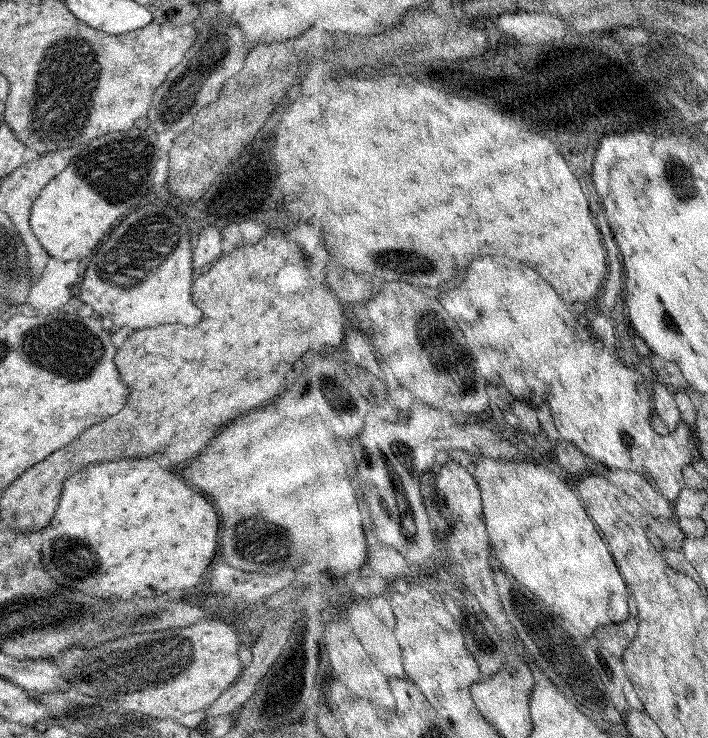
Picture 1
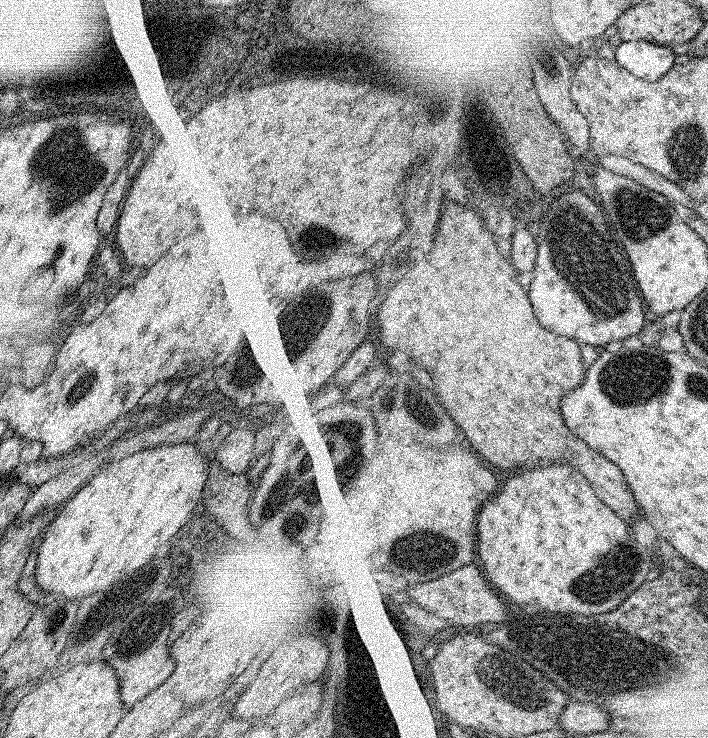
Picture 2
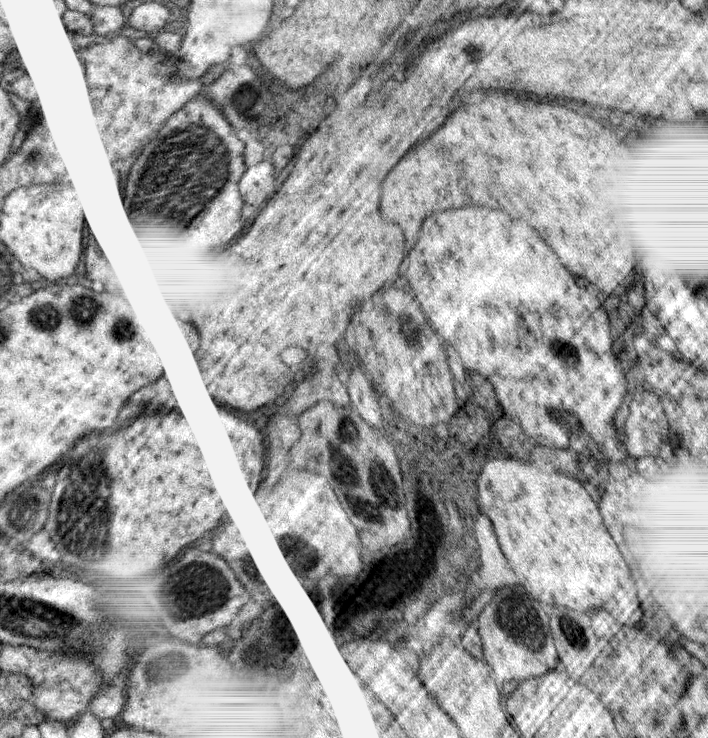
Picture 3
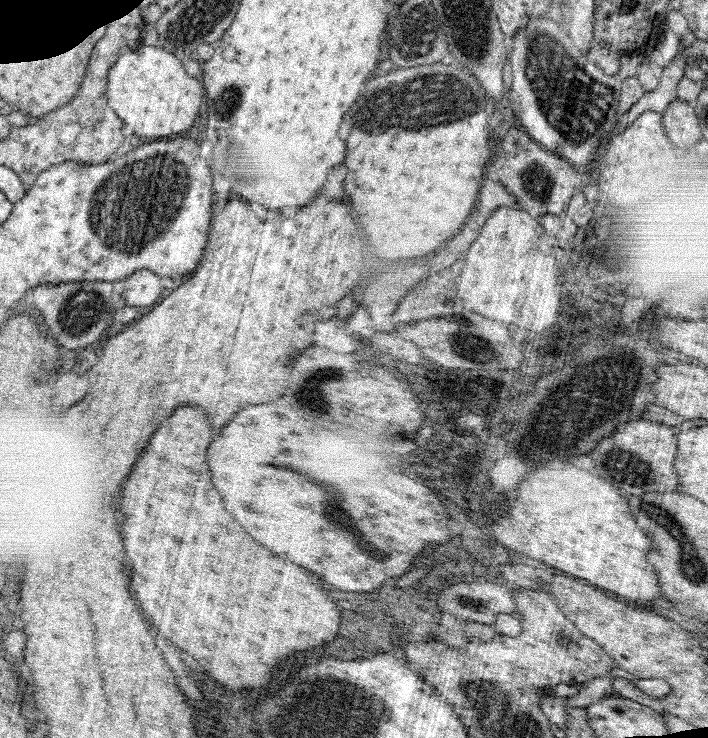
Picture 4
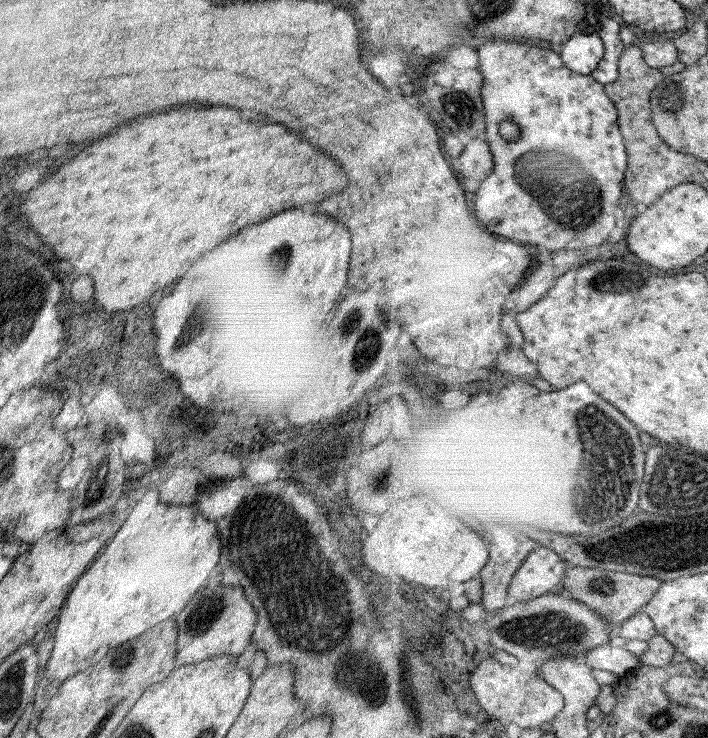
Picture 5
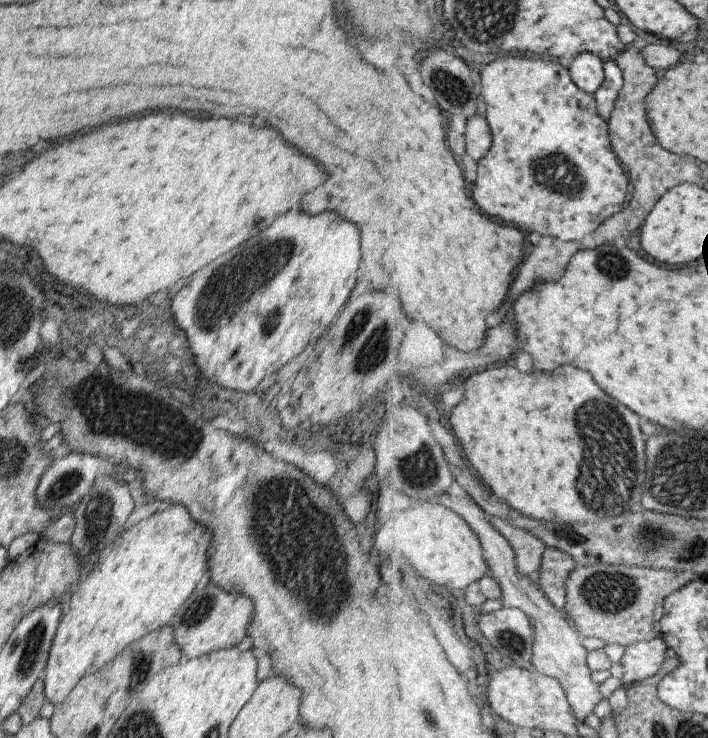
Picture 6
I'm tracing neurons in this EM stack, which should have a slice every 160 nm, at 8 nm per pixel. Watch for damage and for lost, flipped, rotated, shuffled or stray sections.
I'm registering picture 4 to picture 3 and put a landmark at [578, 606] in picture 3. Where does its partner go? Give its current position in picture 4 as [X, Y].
[632, 529]

